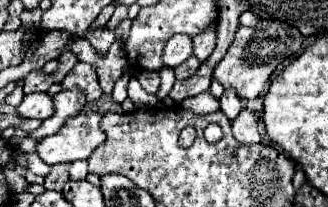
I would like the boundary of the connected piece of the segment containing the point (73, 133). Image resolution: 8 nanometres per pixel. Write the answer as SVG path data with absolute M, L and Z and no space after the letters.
M81 111L55 135L41 139L37 143L37 155L47 165L87 159L105 141L105 133L99 129L99 121L101 117L95 111Z

